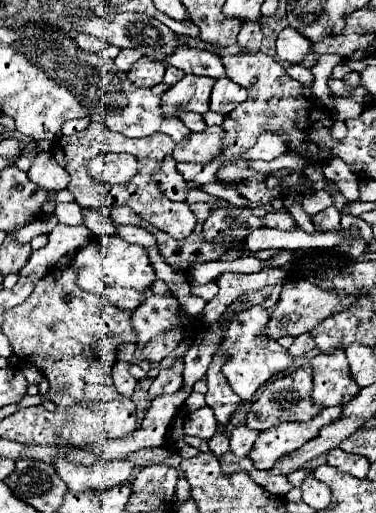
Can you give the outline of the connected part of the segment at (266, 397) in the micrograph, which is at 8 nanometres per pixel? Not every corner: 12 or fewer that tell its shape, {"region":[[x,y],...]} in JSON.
{"region":[[311,366],[269,382],[251,404],[247,426],[263,432],[307,422]]}

